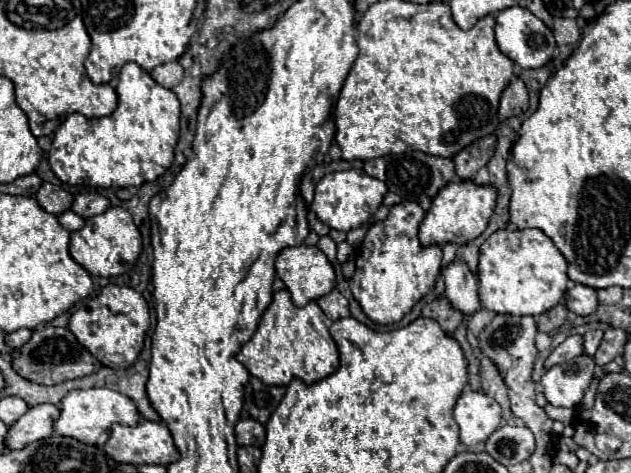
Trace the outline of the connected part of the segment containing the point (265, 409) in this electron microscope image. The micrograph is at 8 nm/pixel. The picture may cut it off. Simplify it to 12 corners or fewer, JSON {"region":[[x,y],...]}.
{"region":[[252,376],[244,406],[266,424],[286,388],[268,386]]}

